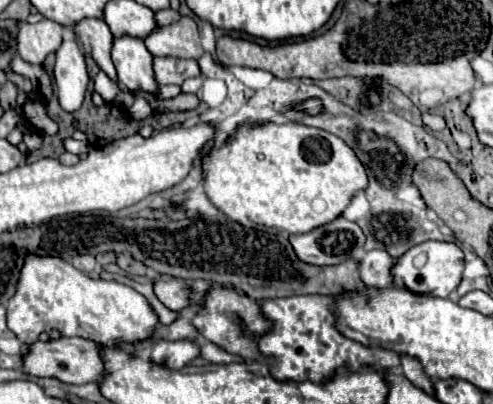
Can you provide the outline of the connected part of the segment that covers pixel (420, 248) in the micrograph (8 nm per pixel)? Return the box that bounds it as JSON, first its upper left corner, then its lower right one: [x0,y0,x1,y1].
[392,242,464,298]

